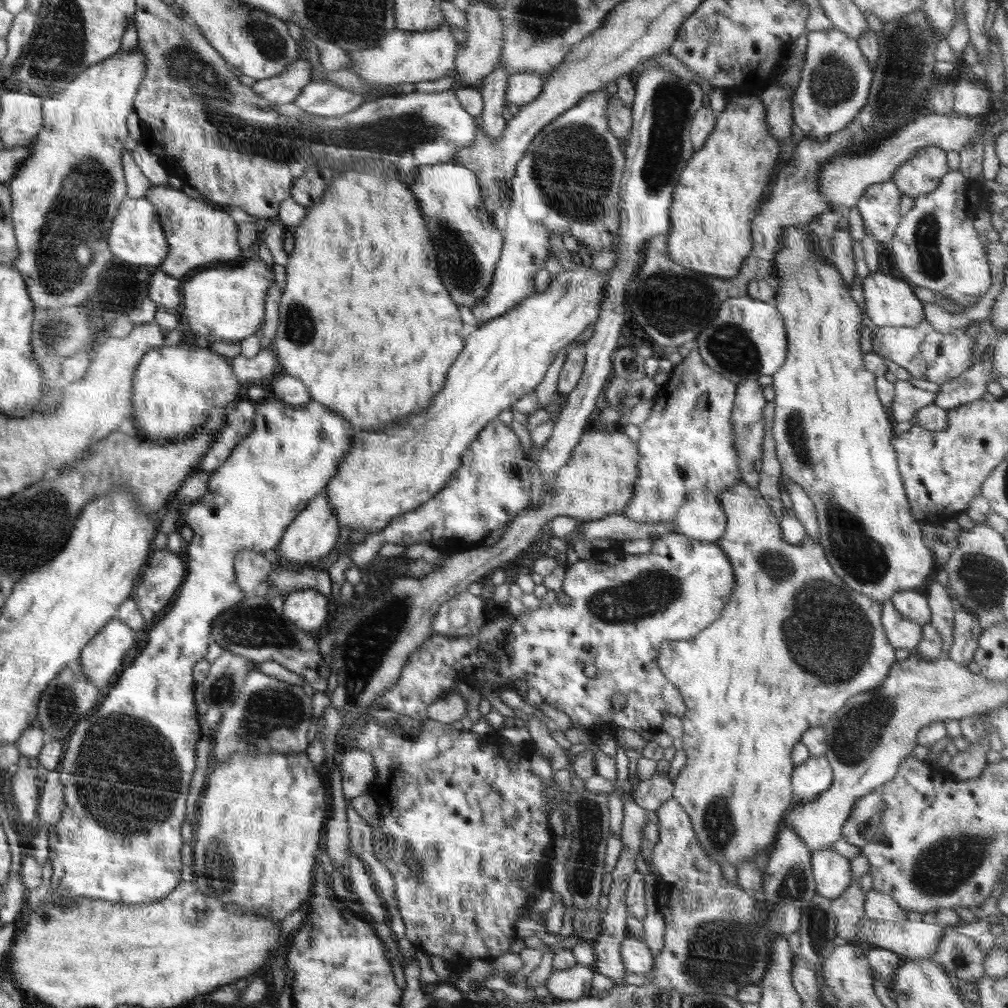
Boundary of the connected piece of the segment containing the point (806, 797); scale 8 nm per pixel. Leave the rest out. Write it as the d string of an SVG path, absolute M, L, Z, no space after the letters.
M825 756L810 757L792 771L794 804L810 803L821 795L833 781L833 770Z

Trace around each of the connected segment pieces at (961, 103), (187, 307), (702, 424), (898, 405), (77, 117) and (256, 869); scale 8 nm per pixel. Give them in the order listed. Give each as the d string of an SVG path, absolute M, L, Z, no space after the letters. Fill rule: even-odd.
M963 76L952 88L954 113L968 117L985 116L988 113L988 103L993 95L988 94L982 81L969 80L968 76Z
M258 254L244 258L238 265L213 267L199 272L184 282L181 309L189 328L204 336L210 344L219 340L237 344L255 334L265 315L264 301L267 288L274 281L272 264L266 264Z
M692 349L690 353L683 358L678 365L674 365L670 372L668 382L662 384L660 390L654 398L654 405L652 407L652 413L644 423L639 424L641 431L641 439L637 441L636 448L638 450L638 479L635 481L634 495L630 498L630 503L626 505L623 513L629 519L638 521L639 523L657 523L662 521L674 520L678 508L682 507L682 504L686 501L686 498L695 491L706 491L716 496L726 491L726 488L730 488L733 484L736 484L741 480L740 470L736 464L736 450L734 450L734 436L732 436L732 411L735 407L735 392L737 385L730 382L726 377L723 377L719 372L714 372L713 368L710 368L704 360L702 360L701 354L698 349Z
M897 380L893 383L895 395L891 406L894 424L912 422L915 414L934 402L938 392L930 392L912 385L909 381Z
M133 48L129 52L125 52L124 54L118 53L109 59L103 60L101 63L88 67L72 80L73 82L69 84L69 87L62 94L56 94L52 98L46 98L46 100L42 101L42 130L37 134L37 137L32 143L33 149L31 150L30 156L23 160L17 173L7 182L13 204L11 219L13 220L14 234L18 243L17 249L19 250L19 255L15 260L14 266L25 279L36 308L66 308L67 305L82 304L96 290L98 276L100 276L102 268L106 266L106 262L110 262L110 258L112 258L112 252L108 250L109 233L112 231L114 216L117 216L116 210L120 210L118 204L126 198L127 181L125 180L125 174L122 174L123 160L120 160L120 158L123 158L122 150L124 150L124 140L128 136L128 132L126 132L126 116L135 110L134 101L136 100L136 94L138 94L138 91L142 87L145 74L144 49ZM82 248L92 248L88 252L90 252L90 260L94 260L94 262L98 260L96 266L94 264L82 266Z
M306 752L302 753L234 753L225 761L216 763L208 775L207 784L203 795L199 798L199 809L195 819L195 841L193 842L193 878L194 884L199 891L206 896L214 896L223 903L238 905L242 912L261 914L260 918L268 918L272 924L282 924L282 921L290 913L299 910L302 902L311 896L313 868L315 867L316 855L319 852L320 832L322 825L326 823L328 814L328 802L326 802L326 787L323 778L325 775L318 772L318 765L314 764Z

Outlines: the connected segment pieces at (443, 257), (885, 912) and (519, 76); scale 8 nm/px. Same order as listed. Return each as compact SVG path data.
M456 162L422 165L411 175L409 187L428 226L442 284L458 306L475 307L489 291L503 247L495 219L483 204L477 176Z
M872 888L865 894L864 911L866 918L872 920L882 920L882 922L908 920L907 912L899 908L892 897Z
M521 72L509 75L505 100L523 107L536 100L544 86L544 77L537 72Z

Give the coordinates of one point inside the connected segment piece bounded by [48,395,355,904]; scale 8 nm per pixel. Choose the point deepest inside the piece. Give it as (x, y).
(119, 838)

